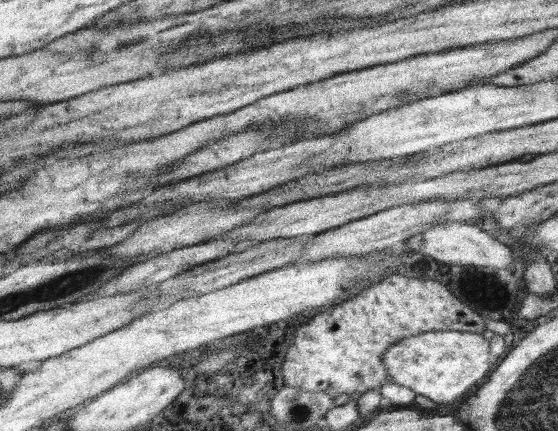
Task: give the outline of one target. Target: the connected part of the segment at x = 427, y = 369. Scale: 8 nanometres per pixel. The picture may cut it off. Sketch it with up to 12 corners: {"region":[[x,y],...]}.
{"region":[[429,331],[391,345],[385,373],[435,403],[489,375],[479,333]]}

